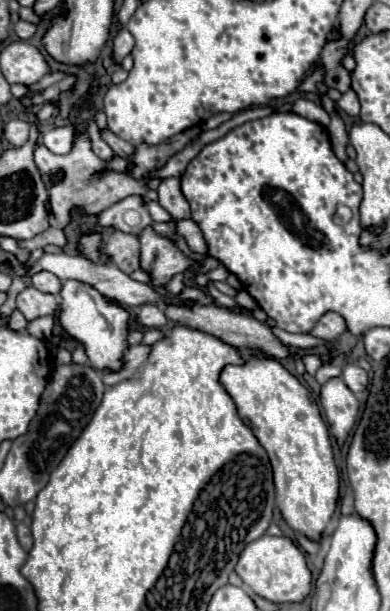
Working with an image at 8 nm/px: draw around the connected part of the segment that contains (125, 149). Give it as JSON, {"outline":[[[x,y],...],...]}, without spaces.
{"outline":[[[110,130],[102,132],[102,138],[110,144],[110,148],[120,156],[120,158],[130,158],[134,154],[134,146],[122,138],[118,138],[116,134],[112,134]]]}

